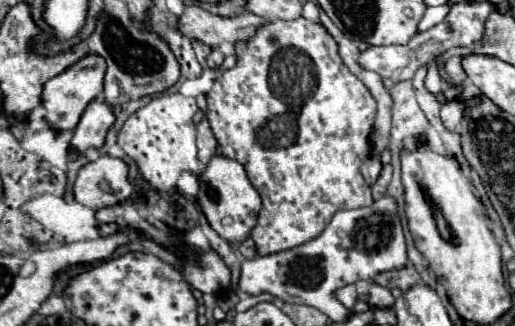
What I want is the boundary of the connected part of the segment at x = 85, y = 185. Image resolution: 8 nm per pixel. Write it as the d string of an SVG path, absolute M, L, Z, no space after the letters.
M112 155L86 163L74 183L74 199L90 209L124 203L132 193L134 185L128 181L128 165Z

